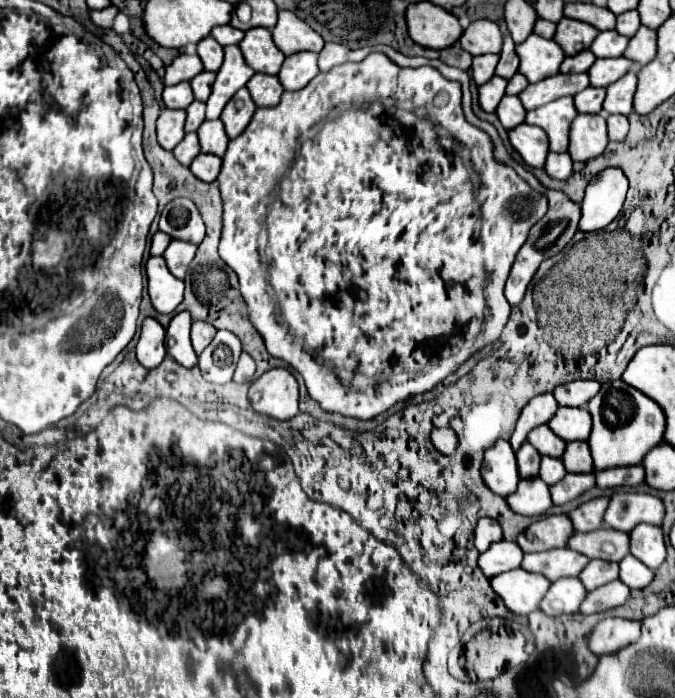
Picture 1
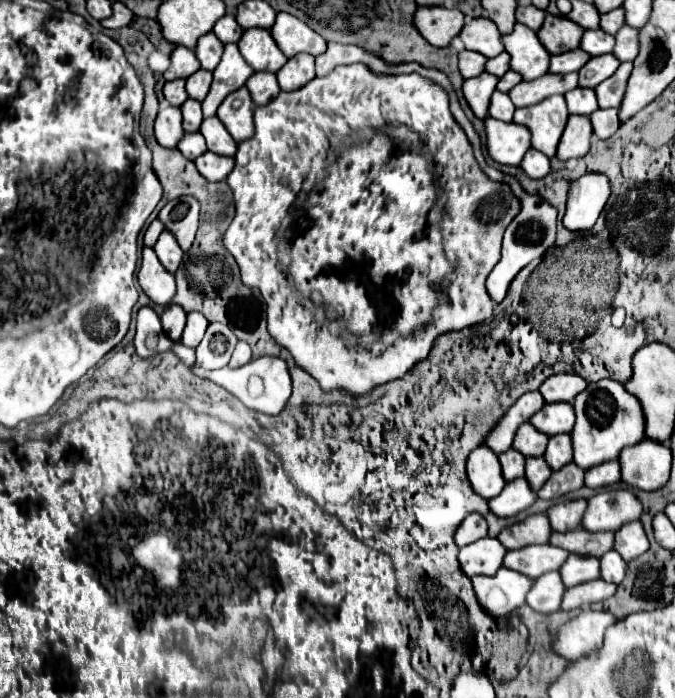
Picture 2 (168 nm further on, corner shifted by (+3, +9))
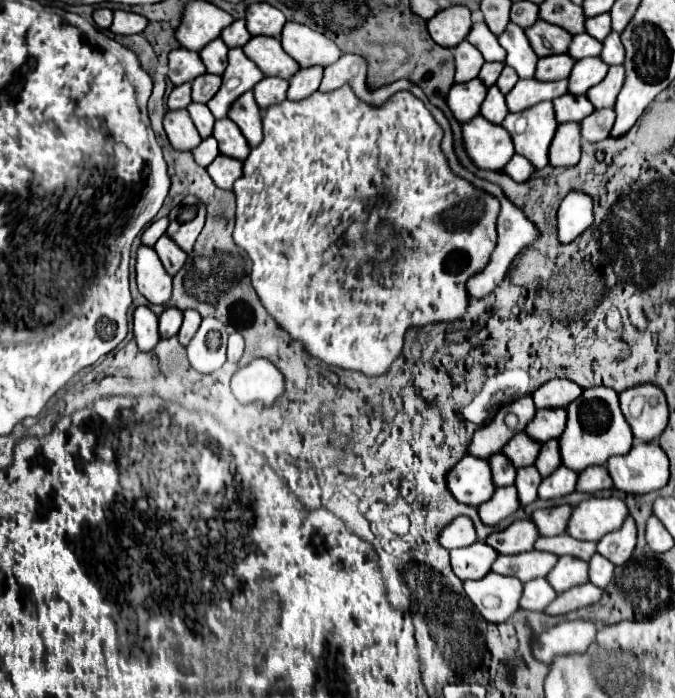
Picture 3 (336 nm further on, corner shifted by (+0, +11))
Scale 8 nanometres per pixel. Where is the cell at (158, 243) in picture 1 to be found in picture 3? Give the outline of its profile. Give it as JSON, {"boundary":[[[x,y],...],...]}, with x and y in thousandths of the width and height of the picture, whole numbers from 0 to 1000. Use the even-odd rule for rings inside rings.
{"boundary":[[[237,312],[237,315],[225,318],[225,321],[213,330],[213,335],[210,335],[210,350],[228,352],[228,350],[234,347],[234,341],[246,332],[246,327],[249,327],[249,312]]]}

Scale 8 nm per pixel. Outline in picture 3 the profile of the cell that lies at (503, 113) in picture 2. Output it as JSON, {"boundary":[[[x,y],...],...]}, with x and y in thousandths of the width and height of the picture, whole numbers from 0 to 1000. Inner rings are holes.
{"boundary":[[[726,123],[726,126],[723,126],[723,138],[720,138],[720,143],[717,143],[714,155],[711,155],[711,163],[714,163],[720,172],[732,175],[732,178],[744,178],[744,172],[750,169],[750,163],[753,163],[750,140],[747,140],[747,135],[738,129],[738,123]]]}

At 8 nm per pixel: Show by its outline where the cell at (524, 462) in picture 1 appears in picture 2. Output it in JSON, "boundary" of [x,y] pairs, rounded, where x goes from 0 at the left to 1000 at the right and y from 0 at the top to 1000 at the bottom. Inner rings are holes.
{"boundary":[[[751,645],[751,648],[739,650],[739,665],[742,665],[742,679],[745,679],[748,691],[757,691],[757,688],[775,682],[778,656],[772,650],[763,650],[763,645]]]}

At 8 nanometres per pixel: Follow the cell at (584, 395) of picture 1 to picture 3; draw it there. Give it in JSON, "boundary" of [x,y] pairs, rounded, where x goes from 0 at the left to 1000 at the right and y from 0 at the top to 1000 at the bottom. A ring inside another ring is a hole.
{"boundary":[[[821,542],[803,550],[791,564],[794,585],[839,585],[847,573],[853,573],[865,559],[839,542]]]}

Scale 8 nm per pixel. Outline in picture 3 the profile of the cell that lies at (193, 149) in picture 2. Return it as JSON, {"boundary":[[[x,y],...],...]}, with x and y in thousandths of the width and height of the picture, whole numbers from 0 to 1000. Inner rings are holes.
{"boundary":[[[308,195],[308,198],[302,198],[287,215],[284,215],[284,221],[287,221],[287,226],[290,226],[290,232],[296,235],[296,238],[311,238],[314,235],[314,229],[326,221],[323,218],[323,206],[320,206],[320,201],[314,198],[314,195]]]}

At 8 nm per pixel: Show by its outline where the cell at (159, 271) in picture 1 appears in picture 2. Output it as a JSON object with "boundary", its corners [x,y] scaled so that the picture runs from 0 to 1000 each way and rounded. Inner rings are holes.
{"boundary":[[[212,355],[203,401],[212,413],[212,418],[230,436],[244,438],[259,424],[259,398],[256,398],[256,393],[247,393],[247,387],[241,387],[241,381],[236,381],[236,370],[230,370],[227,355]]]}

